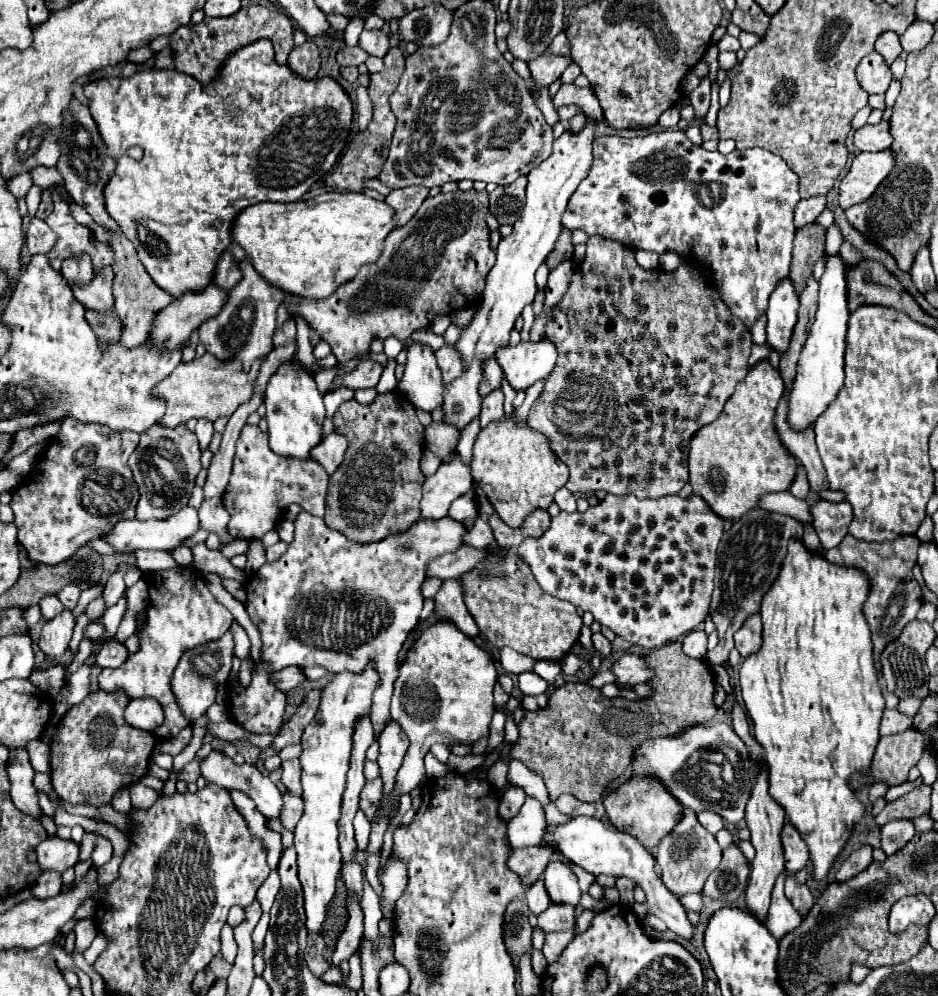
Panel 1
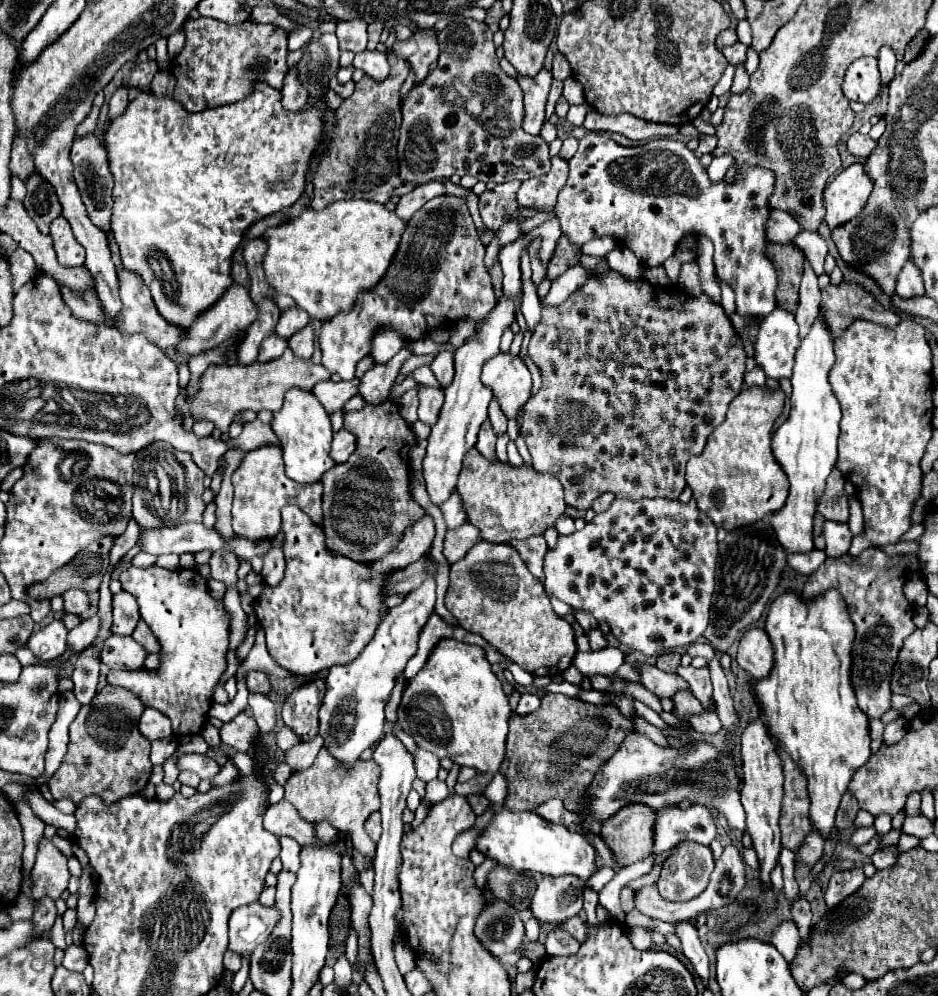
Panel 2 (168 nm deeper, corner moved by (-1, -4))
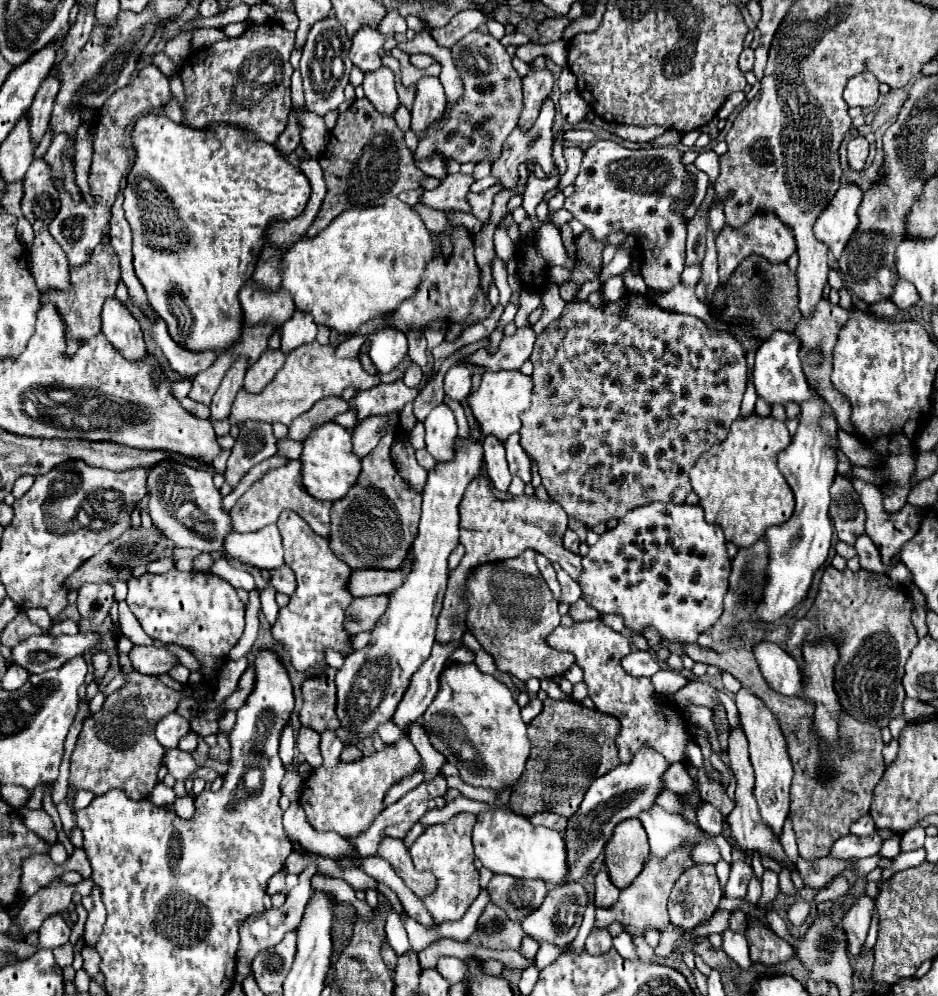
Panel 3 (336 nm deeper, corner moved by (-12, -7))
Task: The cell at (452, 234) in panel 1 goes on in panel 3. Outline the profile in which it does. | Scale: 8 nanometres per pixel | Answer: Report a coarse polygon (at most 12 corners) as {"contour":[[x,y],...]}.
{"contour":[[452,224],[416,296],[384,328],[448,320],[468,328],[492,314],[470,230]]}

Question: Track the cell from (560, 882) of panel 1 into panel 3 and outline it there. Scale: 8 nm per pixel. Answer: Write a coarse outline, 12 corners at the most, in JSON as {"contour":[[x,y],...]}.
{"contour":[[564,882],[522,920],[538,942],[576,938],[588,892]]}

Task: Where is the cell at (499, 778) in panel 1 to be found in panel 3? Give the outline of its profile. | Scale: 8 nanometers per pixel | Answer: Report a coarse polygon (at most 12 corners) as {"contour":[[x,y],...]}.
{"contour":[[474,662],[442,672],[422,714],[466,784],[524,772],[520,706]]}

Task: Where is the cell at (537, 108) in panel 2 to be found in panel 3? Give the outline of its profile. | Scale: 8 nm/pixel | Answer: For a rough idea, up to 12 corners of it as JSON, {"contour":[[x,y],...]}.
{"contour":[[550,98],[528,132],[516,128],[491,165],[504,188],[518,182],[518,166],[533,159],[549,174],[554,102]]}

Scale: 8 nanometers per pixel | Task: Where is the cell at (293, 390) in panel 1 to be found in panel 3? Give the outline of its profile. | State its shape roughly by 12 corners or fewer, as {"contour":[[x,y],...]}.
{"contour":[[336,422],[302,442],[302,482],[318,500],[344,498],[360,458]]}

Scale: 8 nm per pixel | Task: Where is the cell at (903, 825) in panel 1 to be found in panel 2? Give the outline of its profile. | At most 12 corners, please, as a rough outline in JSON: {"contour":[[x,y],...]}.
{"contour":[[895,847],[875,851],[875,869],[887,869],[897,859]]}

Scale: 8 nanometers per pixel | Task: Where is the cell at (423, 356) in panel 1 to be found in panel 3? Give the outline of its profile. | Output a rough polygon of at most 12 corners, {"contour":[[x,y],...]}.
{"contour":[[442,402],[428,418],[426,448],[436,460],[450,460],[456,418]]}

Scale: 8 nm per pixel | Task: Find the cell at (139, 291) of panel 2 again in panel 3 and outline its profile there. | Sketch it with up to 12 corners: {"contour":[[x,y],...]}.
{"contour":[[148,318],[170,368],[194,378],[216,360],[212,350],[188,352],[168,336],[164,320]]}

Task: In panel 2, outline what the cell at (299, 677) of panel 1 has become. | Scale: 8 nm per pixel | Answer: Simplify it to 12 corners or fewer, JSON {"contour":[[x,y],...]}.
{"contour":[[249,671],[245,685],[249,693],[269,693],[263,671]]}

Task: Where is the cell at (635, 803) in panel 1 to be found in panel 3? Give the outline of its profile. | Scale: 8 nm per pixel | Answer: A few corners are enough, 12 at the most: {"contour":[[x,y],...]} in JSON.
{"contour":[[638,818],[620,822],[606,848],[618,888],[640,874],[650,856]]}

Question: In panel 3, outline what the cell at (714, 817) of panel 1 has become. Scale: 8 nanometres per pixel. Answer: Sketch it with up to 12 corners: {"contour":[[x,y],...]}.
{"contour":[[652,806],[638,816],[656,858],[710,840],[732,862],[724,834]]}

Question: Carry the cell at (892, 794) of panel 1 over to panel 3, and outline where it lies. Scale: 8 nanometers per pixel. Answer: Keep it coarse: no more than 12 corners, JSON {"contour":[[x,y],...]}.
{"contour":[[880,834],[842,836],[832,858],[866,858],[882,848]]}

